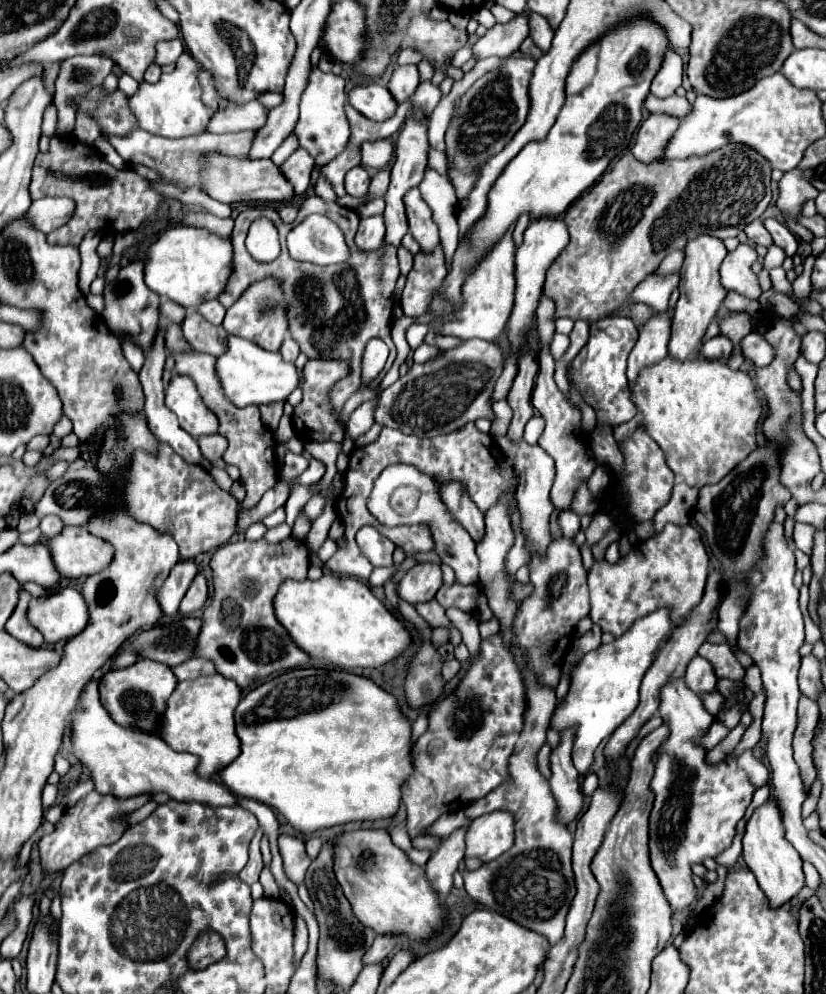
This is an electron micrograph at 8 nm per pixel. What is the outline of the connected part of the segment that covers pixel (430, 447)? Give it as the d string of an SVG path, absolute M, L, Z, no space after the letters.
M474 423L464 425L462 429L456 429L454 433L448 435L440 435L440 437L416 437L416 435L404 435L400 433L400 429L390 429L384 427L380 437L366 445L366 447L358 447L350 453L350 463L346 469L346 477L344 477L344 489L336 499L336 511L340 521L344 523L346 529L346 539L348 539L348 547L346 549L338 549L334 553L334 557L326 563L326 567L334 573L340 575L350 575L350 577L358 577L362 581L366 581L370 577L372 565L368 559L362 555L358 543L356 543L356 531L364 525L376 525L378 531L382 531L396 547L404 549L406 555L414 555L420 551L430 551L434 547L434 541L430 537L430 531L424 525L412 525L412 527L384 527L378 523L376 517L372 517L368 513L366 507L366 499L372 491L372 485L376 481L376 477L382 473L384 467L398 463L398 461L406 461L416 465L418 469L422 469L424 473L430 473L436 483L440 485L440 479L460 479L464 481L464 487L468 491L468 495L472 497L472 501L478 505L480 511L490 509L490 505L494 505L494 501L498 501L498 497L514 485L514 475L512 475L512 465L508 461L508 457L502 453L502 449L496 445L494 437L488 433L480 433L476 429Z

